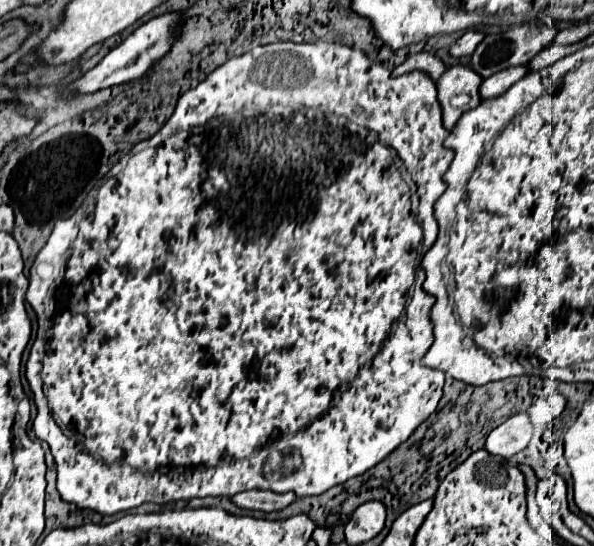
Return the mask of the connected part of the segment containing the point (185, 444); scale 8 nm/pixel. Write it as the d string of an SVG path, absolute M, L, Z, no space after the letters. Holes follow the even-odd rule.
M341 43L259 45L241 57L229 59L225 65L209 73L197 87L183 93L171 119L157 135L151 137L151 145L131 155L127 167L101 185L93 211L83 219L85 207L81 207L69 219L55 223L47 245L39 251L31 267L25 299L39 317L47 317L47 327L51 329L47 349L41 347L39 351L33 343L27 359L25 375L37 405L37 417L33 419L31 429L37 439L49 443L57 465L57 491L61 499L75 503L79 509L115 515L147 501L169 503L193 497L233 497L249 489L269 489L275 493L293 491L297 497L321 495L327 489L375 467L405 439L409 439L409 435L435 411L445 383L443 371L421 365L421 357L433 345L429 311L435 299L421 289L425 273L421 267L415 269L417 247L421 241L427 251L437 237L433 203L439 199L441 191L445 191L443 173L453 161L453 151L443 147L445 137L447 129L441 121L437 83L429 75L413 71L409 75L391 77L387 67L369 61L363 51L355 51ZM395 157L403 161L407 173L417 185L419 208L416 219L411 215L409 185L401 177ZM43 299L51 301L49 311L53 315L43 315Z

